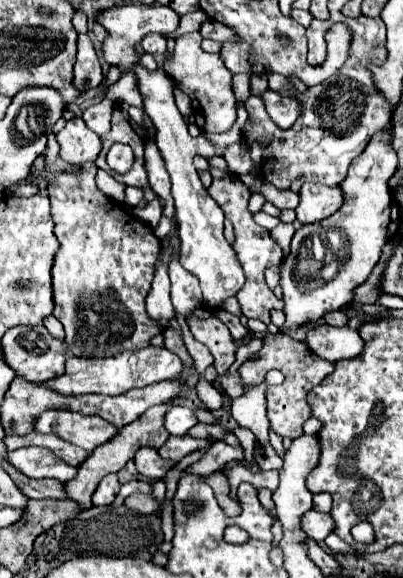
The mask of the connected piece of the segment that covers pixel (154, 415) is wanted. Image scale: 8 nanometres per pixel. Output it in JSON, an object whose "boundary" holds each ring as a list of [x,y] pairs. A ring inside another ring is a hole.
{"boundary":[[[160,404],[160,406],[156,406],[156,408],[146,410],[138,420],[134,420],[132,424],[120,428],[120,432],[118,432],[112,440],[108,440],[108,442],[104,442],[102,446],[98,446],[98,448],[78,466],[76,478],[70,480],[70,482],[66,482],[68,498],[70,498],[70,500],[76,500],[82,508],[90,508],[90,506],[92,506],[90,498],[92,498],[94,490],[98,488],[100,480],[102,480],[106,474],[118,472],[120,468],[124,468],[124,464],[126,464],[130,458],[134,458],[134,452],[136,452],[140,446],[150,446],[150,448],[156,448],[156,450],[162,448],[162,444],[168,440],[168,432],[164,430],[164,412],[166,412],[166,410],[168,410],[168,404]]]}

